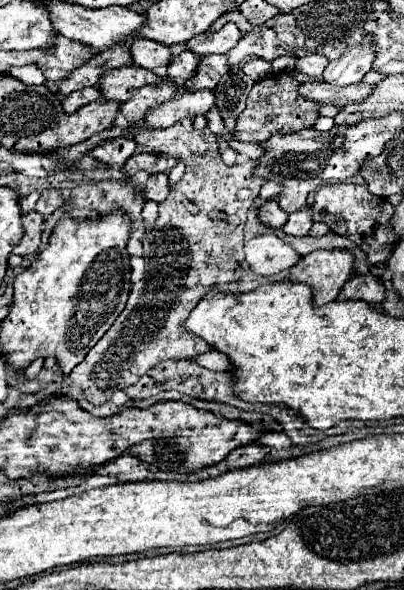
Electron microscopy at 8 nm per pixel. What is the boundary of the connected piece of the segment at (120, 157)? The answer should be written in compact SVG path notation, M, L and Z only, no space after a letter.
M110 139L92 151L92 157L110 167L122 167L136 151L136 143L132 139Z

